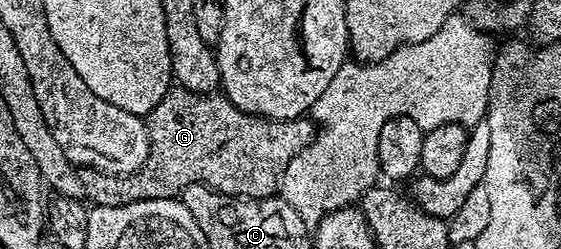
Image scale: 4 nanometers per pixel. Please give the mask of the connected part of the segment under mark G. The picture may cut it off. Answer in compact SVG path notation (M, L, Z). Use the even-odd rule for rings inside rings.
M178 85L172 86L165 97L145 117L149 137L149 157L145 165L131 175L114 175L92 167L81 167L77 178L85 189L85 200L91 207L133 205L150 199L173 199L182 196L183 190L194 183L204 183L214 191L238 199L270 199L278 192L279 179L285 165L293 161L315 139L316 124L310 118L266 119L237 109L222 93L198 95Z

